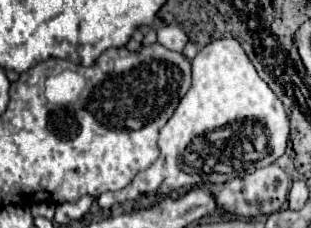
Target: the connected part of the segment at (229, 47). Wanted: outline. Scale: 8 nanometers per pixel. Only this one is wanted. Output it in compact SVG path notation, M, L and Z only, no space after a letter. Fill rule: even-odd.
M232 37L216 39L208 43L204 49L200 49L198 55L192 59L192 87L178 103L170 121L160 129L160 157L154 161L150 169L138 173L134 177L134 183L130 183L122 191L102 193L98 197L98 205L112 207L124 201L136 201L142 195L164 197L182 187L196 187L196 173L202 177L204 183L210 185L226 183L230 179L248 175L250 171L274 163L286 151L288 133L290 123L282 103L278 103L278 97L270 91L270 87L266 87L266 83L262 83L262 79L254 71L254 65L250 63L250 59L246 59L246 53L242 51L240 43Z

